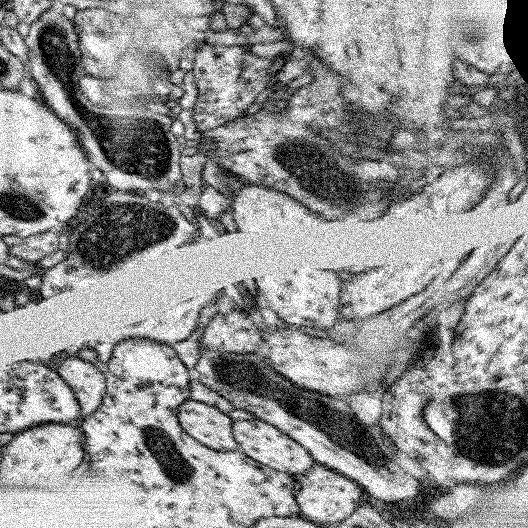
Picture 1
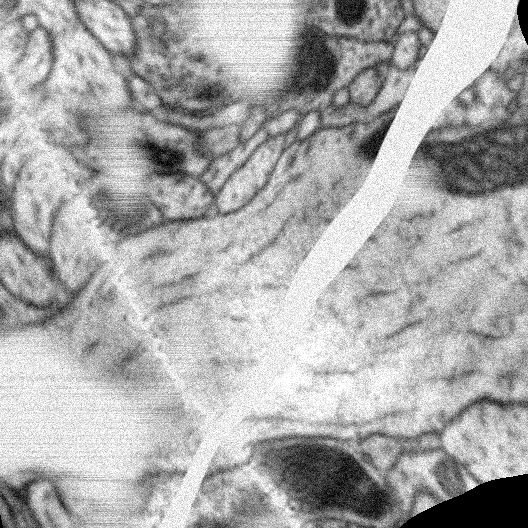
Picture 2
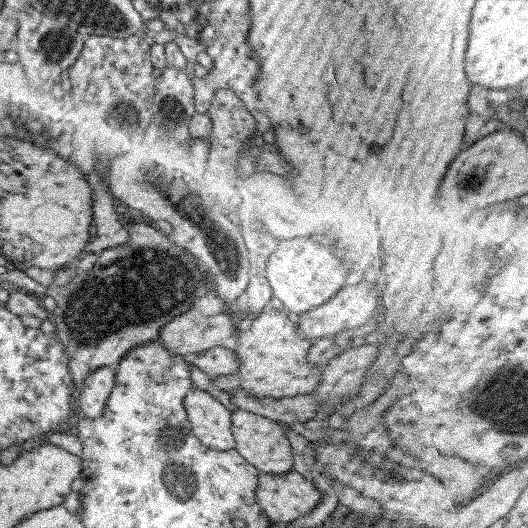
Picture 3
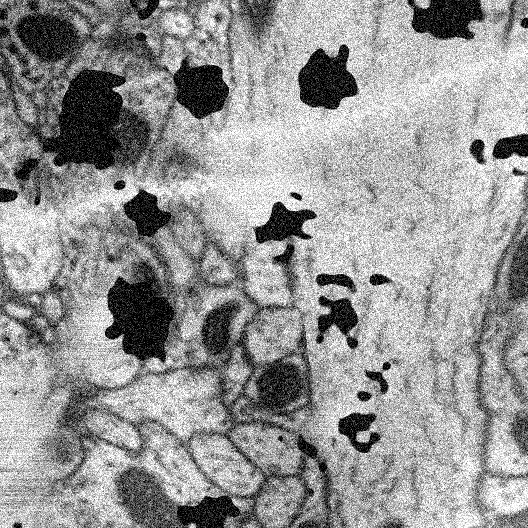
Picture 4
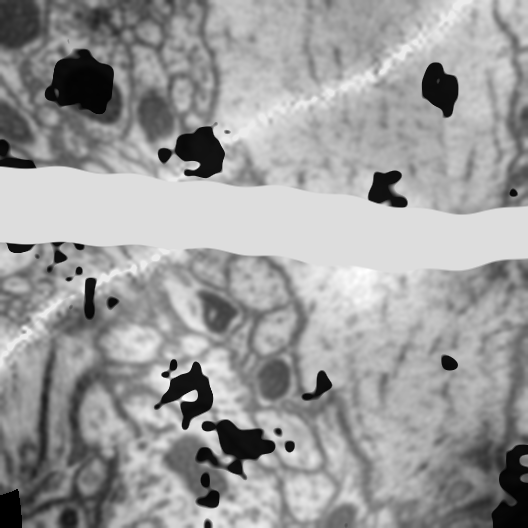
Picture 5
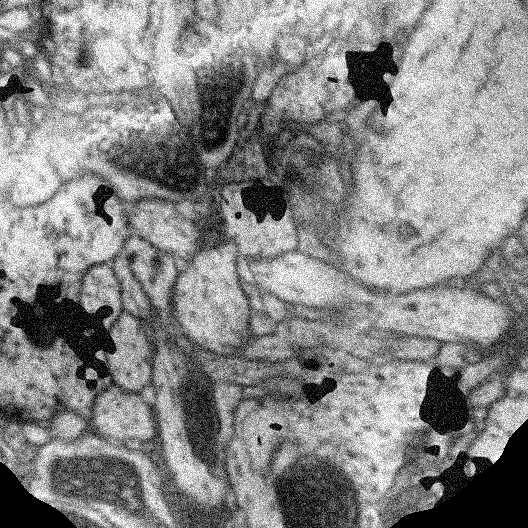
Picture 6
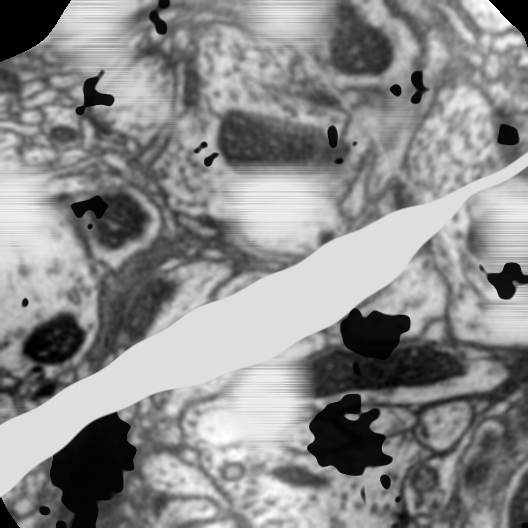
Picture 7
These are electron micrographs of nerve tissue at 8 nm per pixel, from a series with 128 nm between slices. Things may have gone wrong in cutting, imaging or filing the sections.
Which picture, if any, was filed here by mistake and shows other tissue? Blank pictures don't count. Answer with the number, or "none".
none

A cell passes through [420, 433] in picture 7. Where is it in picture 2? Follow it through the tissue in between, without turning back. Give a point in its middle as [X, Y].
[19, 271]

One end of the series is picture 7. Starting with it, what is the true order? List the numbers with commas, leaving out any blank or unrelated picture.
7, 1, 6, 3, 5, 4, 2

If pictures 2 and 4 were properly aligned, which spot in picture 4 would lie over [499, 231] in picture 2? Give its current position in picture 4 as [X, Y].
[320, 24]

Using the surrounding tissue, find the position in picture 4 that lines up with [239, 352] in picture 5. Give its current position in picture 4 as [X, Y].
[248, 353]

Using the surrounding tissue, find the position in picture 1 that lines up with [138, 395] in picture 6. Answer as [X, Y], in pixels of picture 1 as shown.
[314, 470]

